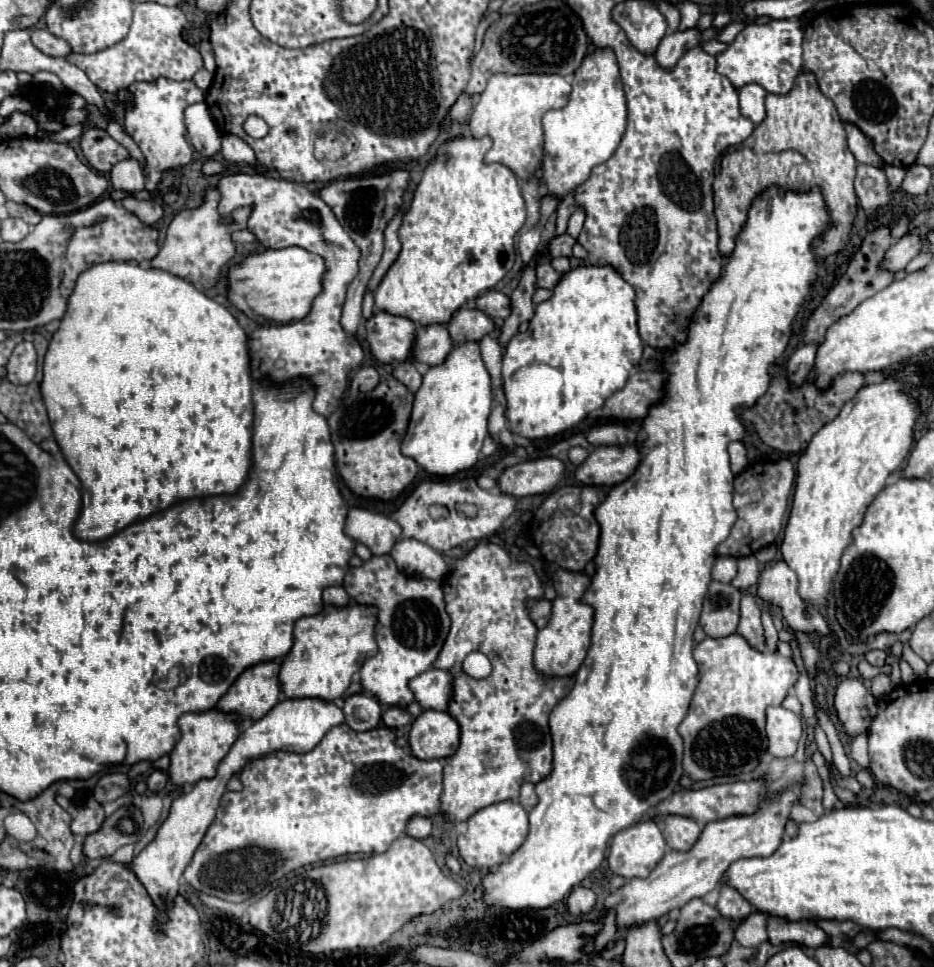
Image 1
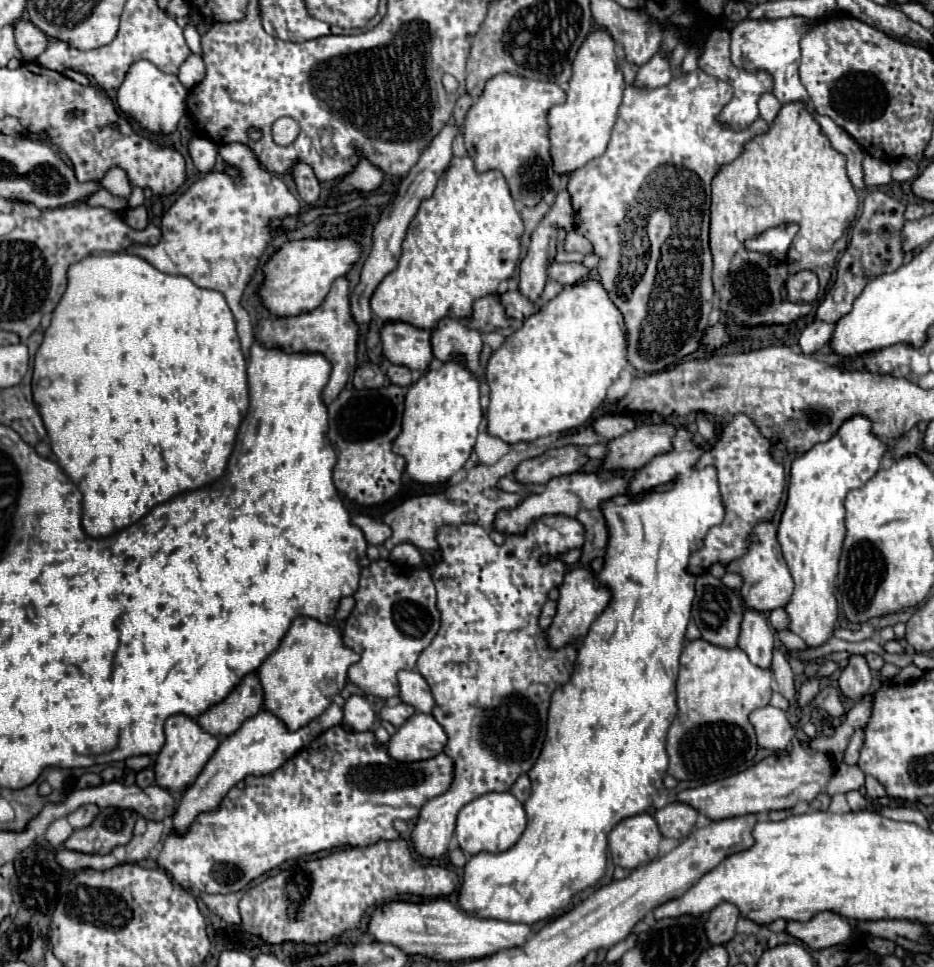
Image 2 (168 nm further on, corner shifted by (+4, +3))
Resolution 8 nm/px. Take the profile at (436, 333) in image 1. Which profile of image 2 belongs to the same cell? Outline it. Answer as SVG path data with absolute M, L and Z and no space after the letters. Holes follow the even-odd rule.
M439 320L437 328L431 332L431 350L437 360L447 362L451 360L451 354L463 354L467 358L465 366L480 375L486 383L484 368L479 364L481 348L481 334L477 330L467 328L461 320Z

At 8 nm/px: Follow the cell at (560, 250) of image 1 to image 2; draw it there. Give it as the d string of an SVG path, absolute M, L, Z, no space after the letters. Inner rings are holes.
M575 230L567 232L565 236L565 242L563 242L563 248L567 252L581 252L581 254L589 254L591 252L591 242L587 238L583 238L581 234L577 234Z

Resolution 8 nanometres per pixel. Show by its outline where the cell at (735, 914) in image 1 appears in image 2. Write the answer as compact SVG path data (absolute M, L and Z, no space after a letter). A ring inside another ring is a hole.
M721 902L717 908L711 910L705 932L711 944L727 944L735 936L735 924L739 920L739 908L729 902Z

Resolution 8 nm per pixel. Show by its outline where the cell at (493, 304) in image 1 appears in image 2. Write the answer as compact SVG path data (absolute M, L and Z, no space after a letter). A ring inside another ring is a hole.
M505 292L505 294L499 296L499 300L501 300L501 304L503 304L507 316L517 318L517 320L525 320L525 318L529 318L529 316L537 310L537 306L531 304L531 302L529 302L525 296L521 296L519 292Z

